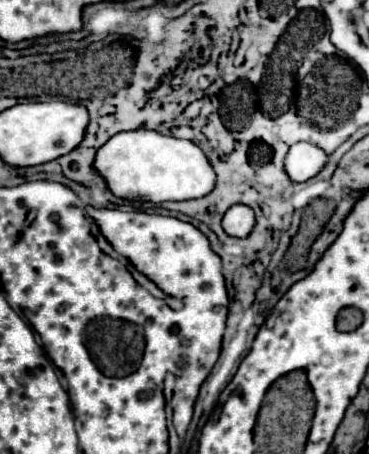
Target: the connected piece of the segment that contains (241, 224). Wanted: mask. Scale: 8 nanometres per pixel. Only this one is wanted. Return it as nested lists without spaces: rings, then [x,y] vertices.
[[[237,204],[231,206],[225,216],[223,216],[223,230],[229,236],[237,236],[237,238],[245,238],[251,234],[253,226],[255,226],[255,212],[253,208],[245,206],[245,204]]]

